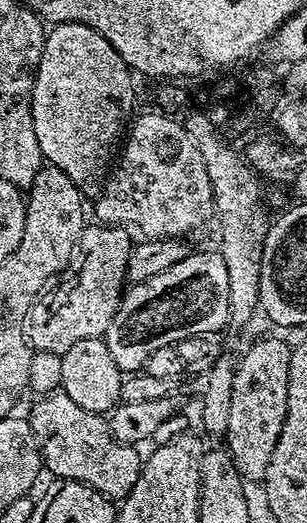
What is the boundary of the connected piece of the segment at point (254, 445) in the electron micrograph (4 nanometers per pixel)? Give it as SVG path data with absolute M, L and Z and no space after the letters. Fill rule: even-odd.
M278 337L255 340L234 375L231 414L224 441L234 458L234 465L247 482L261 482L265 478L282 434L288 403L290 351L291 346L285 345Z

